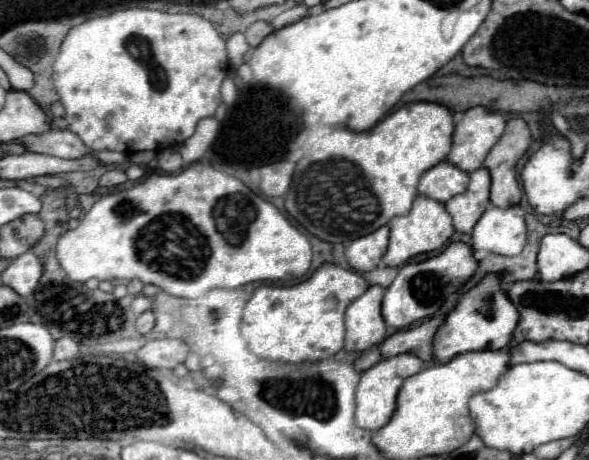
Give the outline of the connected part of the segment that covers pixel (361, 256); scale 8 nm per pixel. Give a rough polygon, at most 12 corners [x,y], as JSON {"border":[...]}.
{"border":[[382,226],[346,248],[348,264],[370,272],[388,246]]}

